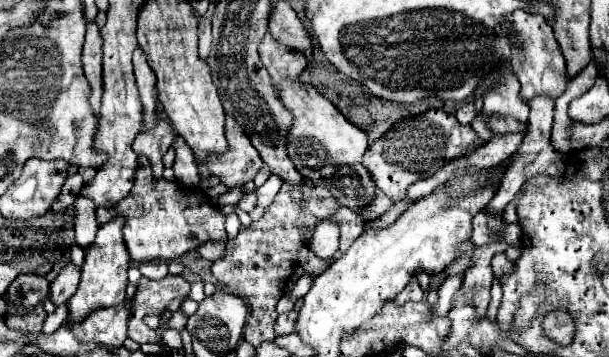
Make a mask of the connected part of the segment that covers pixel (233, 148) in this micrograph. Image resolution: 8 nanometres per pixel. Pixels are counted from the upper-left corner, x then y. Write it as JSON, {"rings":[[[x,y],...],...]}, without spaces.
{"rings":[[[226,117],[226,137],[228,137],[228,153],[224,157],[212,157],[212,175],[220,177],[228,189],[236,189],[256,177],[260,167],[264,165],[242,127]]]}

